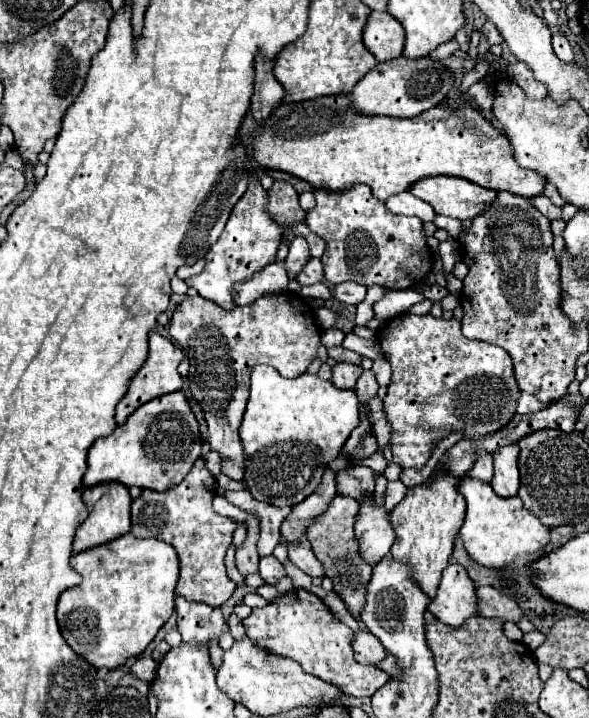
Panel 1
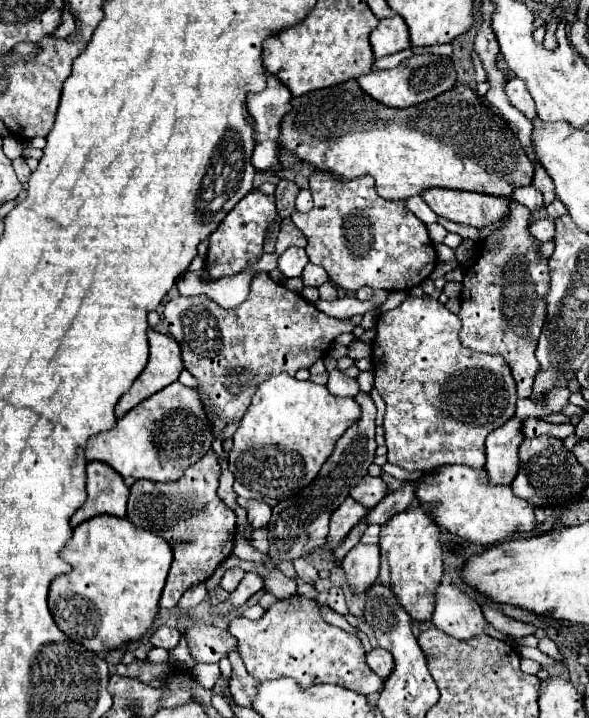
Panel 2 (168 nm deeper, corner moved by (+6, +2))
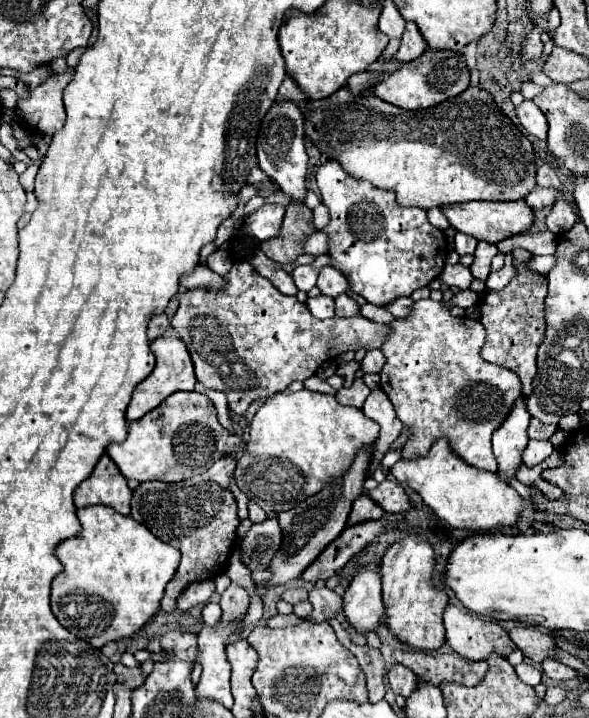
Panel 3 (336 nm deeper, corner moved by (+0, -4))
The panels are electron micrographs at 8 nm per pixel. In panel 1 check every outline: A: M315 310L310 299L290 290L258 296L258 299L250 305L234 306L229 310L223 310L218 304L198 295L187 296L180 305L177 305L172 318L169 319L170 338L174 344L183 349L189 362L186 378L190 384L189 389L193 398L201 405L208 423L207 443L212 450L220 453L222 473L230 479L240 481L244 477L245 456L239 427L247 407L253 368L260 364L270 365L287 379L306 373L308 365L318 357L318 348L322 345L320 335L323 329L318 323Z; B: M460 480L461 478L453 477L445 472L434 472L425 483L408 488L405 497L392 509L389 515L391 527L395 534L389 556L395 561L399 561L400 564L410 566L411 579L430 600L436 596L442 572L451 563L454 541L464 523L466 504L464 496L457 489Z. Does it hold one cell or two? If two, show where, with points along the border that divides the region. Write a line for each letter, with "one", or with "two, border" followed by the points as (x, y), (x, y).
A: one
B: one

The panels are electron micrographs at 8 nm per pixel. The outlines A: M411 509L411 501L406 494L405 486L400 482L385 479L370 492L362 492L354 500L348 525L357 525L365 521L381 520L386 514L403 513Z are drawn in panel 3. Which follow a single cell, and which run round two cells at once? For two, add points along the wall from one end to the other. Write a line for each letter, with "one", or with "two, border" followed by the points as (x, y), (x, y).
A: two, border (367, 492), (376, 502), (386, 513)

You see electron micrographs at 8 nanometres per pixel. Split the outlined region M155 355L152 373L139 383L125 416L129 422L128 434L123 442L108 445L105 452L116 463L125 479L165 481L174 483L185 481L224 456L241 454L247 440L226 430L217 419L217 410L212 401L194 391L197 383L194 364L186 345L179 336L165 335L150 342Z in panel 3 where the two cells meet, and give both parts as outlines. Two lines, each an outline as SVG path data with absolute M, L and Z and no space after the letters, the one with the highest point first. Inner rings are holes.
M165 335L158 337L155 341L150 342L152 353L155 355L155 367L152 373L139 383L132 397L125 416L128 422L134 422L137 419L145 417L145 415L161 406L169 395L178 391L192 392L195 389L197 378L195 374L194 364L186 345L179 339L179 336Z
M178 391L145 417L129 422L126 440L111 443L105 452L127 480L174 483L201 474L230 453L240 455L246 445L245 438L226 430L219 423L216 407L206 395Z

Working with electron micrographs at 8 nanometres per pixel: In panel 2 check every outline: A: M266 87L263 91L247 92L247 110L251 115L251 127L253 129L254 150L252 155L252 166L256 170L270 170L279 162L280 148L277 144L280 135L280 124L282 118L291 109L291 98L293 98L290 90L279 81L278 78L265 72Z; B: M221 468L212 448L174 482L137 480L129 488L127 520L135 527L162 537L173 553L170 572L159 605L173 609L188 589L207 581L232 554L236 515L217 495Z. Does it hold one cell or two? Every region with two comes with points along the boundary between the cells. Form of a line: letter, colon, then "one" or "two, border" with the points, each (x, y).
A: one
B: one

